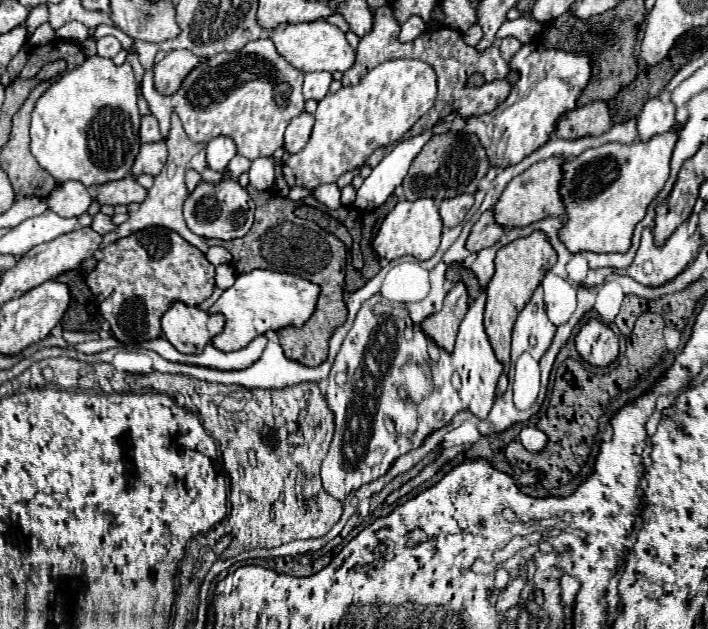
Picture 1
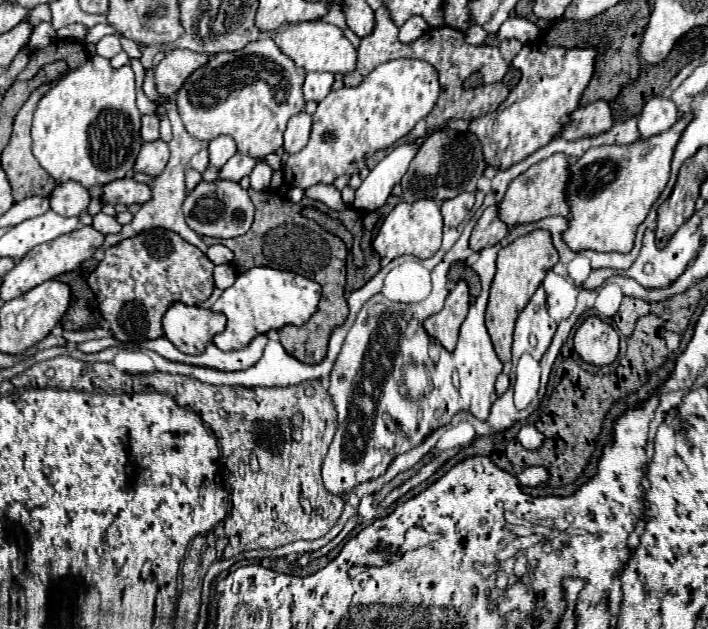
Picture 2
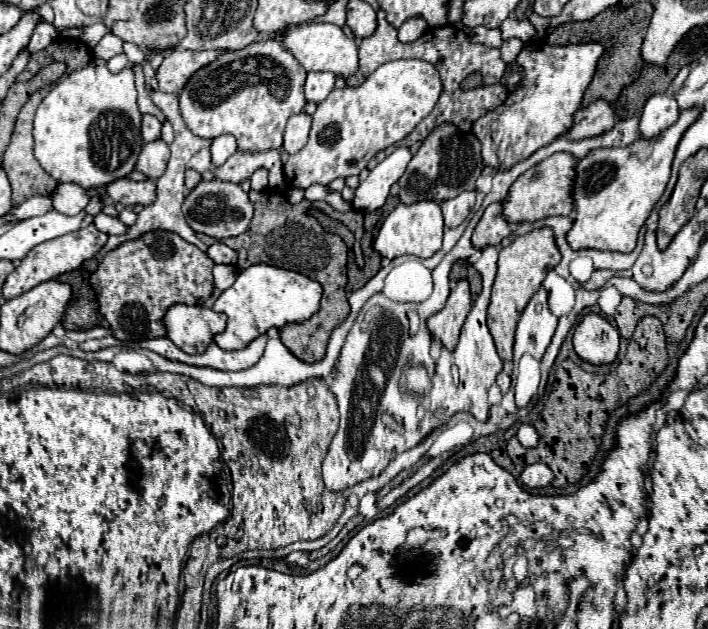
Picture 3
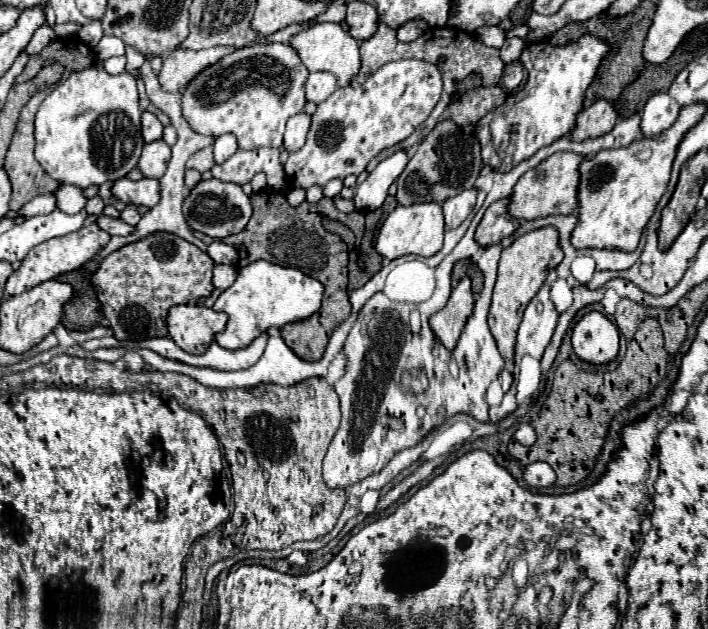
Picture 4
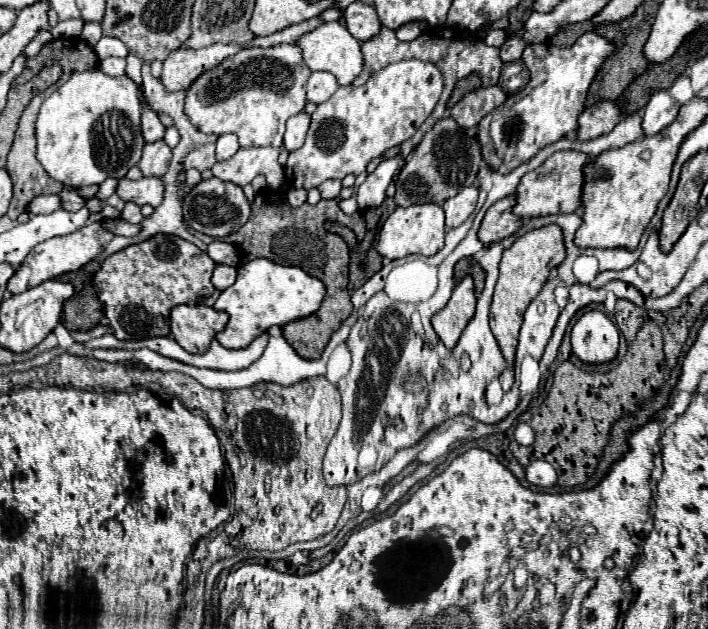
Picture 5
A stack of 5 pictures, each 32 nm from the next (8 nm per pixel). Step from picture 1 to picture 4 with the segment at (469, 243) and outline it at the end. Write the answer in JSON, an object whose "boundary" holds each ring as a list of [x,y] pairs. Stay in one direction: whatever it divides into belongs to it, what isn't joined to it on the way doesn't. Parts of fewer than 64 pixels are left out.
{"boundary":[[[498,200],[490,204],[476,228],[474,240],[478,246],[490,246],[500,244],[502,238],[510,236],[514,232],[514,220],[506,214],[506,204],[510,200]]]}

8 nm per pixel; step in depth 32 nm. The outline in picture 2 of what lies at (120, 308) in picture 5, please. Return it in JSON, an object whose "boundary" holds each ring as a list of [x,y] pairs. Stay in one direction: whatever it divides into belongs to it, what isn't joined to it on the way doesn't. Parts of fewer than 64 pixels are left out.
{"boundary":[[[154,228],[154,230],[140,232],[134,238],[126,238],[122,242],[118,242],[116,246],[110,246],[104,252],[104,260],[88,276],[88,286],[96,294],[100,312],[110,322],[114,338],[120,342],[144,342],[144,340],[162,336],[160,320],[174,302],[198,306],[210,298],[210,294],[214,290],[212,270],[214,270],[214,264],[196,246],[182,240],[176,232],[170,232],[164,228]]]}

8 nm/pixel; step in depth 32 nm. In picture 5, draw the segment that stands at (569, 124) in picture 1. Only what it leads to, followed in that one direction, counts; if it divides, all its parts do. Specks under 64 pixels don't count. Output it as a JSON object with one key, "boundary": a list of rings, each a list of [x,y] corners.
{"boundary":[[[600,100],[594,106],[586,108],[578,116],[576,138],[578,140],[592,140],[602,134],[608,134],[616,126],[618,120],[620,120],[620,110],[614,106],[614,102]]]}

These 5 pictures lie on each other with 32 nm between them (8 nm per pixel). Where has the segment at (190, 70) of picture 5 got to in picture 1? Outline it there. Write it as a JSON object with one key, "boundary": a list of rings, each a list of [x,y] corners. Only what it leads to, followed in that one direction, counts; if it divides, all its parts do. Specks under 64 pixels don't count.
{"boundary":[[[172,50],[168,52],[160,62],[156,62],[152,66],[154,72],[154,88],[160,94],[174,94],[182,80],[188,76],[188,72],[192,68],[196,68],[196,64],[200,64],[202,60],[196,60],[196,56],[192,56],[192,52],[188,50]]]}

